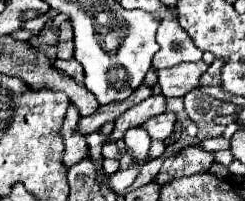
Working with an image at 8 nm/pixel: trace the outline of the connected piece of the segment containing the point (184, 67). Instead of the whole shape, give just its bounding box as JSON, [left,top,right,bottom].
[158,61,208,97]

